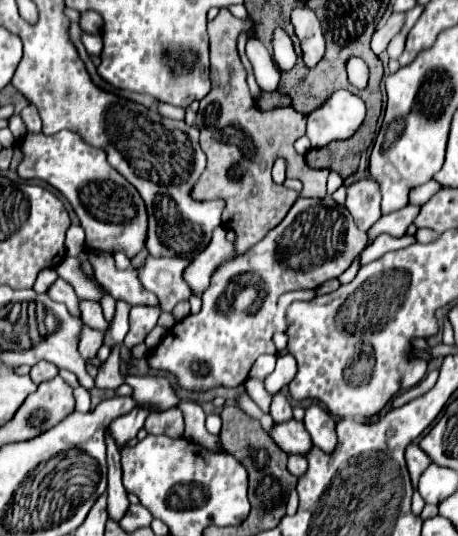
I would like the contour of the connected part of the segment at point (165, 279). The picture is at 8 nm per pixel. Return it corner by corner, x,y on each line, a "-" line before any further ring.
147,257
145,265
139,269
141,283
145,289
159,297
161,311
171,312
171,309
181,301
191,297
191,289
183,279
183,271
189,267
191,259
183,257

